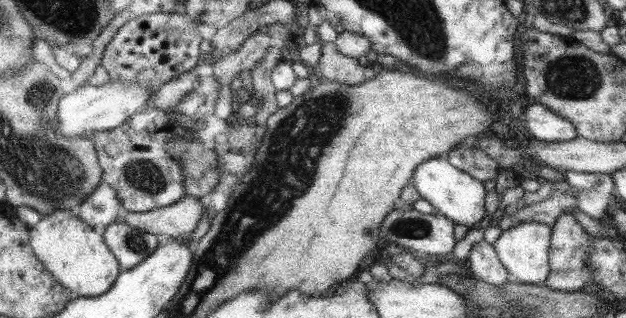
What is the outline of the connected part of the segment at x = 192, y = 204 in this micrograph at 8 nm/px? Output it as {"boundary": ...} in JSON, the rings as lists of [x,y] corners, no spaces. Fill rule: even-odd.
{"boundary":[[[186,195],[176,204],[165,208],[142,213],[129,212],[122,223],[155,236],[188,237],[196,229],[198,222],[206,217],[206,209],[200,198]]]}

